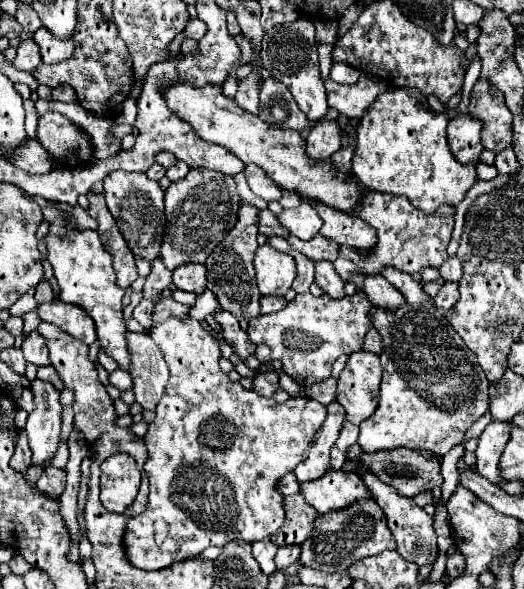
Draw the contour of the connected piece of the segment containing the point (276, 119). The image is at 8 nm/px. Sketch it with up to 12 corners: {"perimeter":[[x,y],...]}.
{"perimeter":[[276,78],[260,84],[264,122],[308,132],[316,122],[300,112]]}

